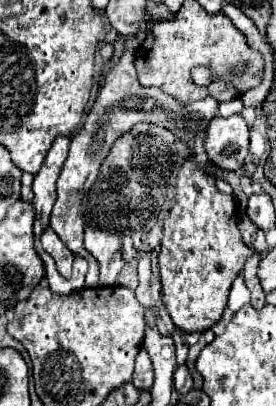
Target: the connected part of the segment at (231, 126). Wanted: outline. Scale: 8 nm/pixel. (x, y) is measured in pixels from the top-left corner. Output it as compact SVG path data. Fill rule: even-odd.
M240 115L214 117L206 129L208 159L226 171L238 171L248 155L248 123Z

